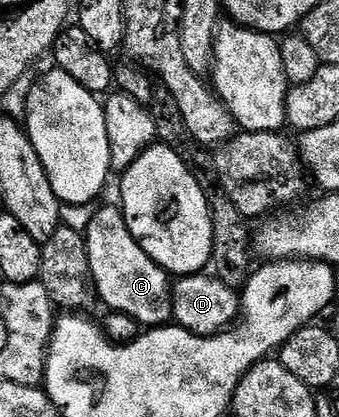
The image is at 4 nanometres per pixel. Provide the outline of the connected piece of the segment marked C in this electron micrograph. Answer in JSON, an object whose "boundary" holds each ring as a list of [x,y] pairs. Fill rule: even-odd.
{"boundary":[[[115,204],[97,208],[84,234],[99,300],[116,310],[113,312],[134,319],[141,326],[153,329],[167,324],[173,316],[169,274],[144,253],[129,231],[122,209]]]}

